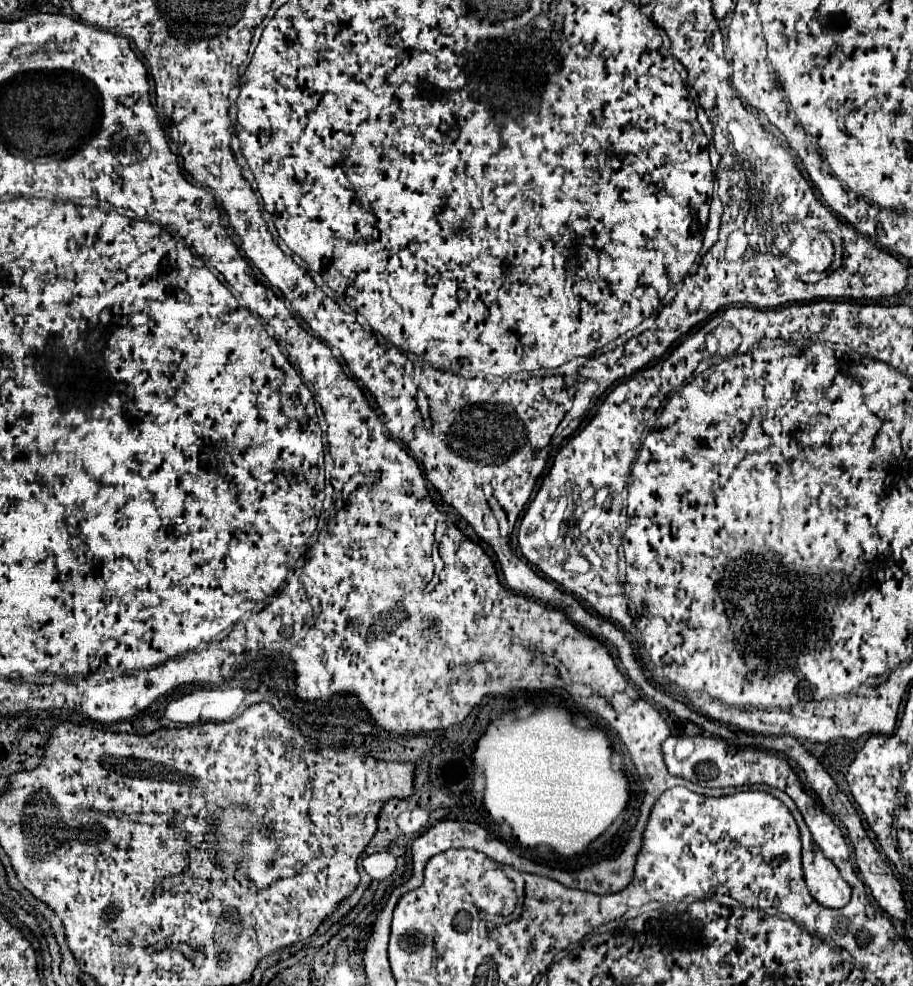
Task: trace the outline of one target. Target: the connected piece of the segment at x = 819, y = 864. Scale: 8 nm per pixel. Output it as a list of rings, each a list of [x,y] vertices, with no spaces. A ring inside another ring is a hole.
[[[790,803],[790,811],[800,827],[802,865],[804,865],[804,877],[806,877],[810,895],[824,907],[830,907],[830,909],[846,907],[850,901],[850,895],[852,895],[850,885],[842,879],[840,871],[828,857],[824,857],[822,853],[816,853],[814,839],[794,803]]]

